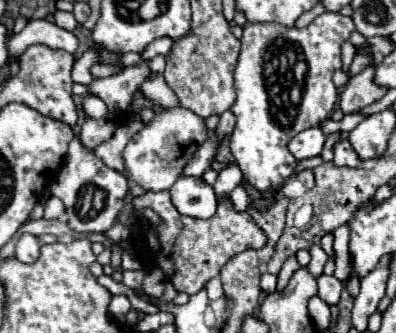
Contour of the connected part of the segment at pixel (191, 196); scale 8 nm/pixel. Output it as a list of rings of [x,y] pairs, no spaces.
[[[180,177],[172,189],[172,203],[178,213],[196,217],[196,219],[210,219],[216,213],[216,195],[214,189],[202,177]]]

